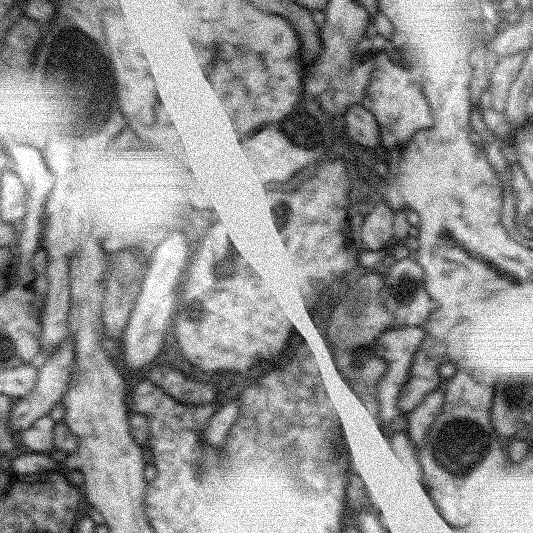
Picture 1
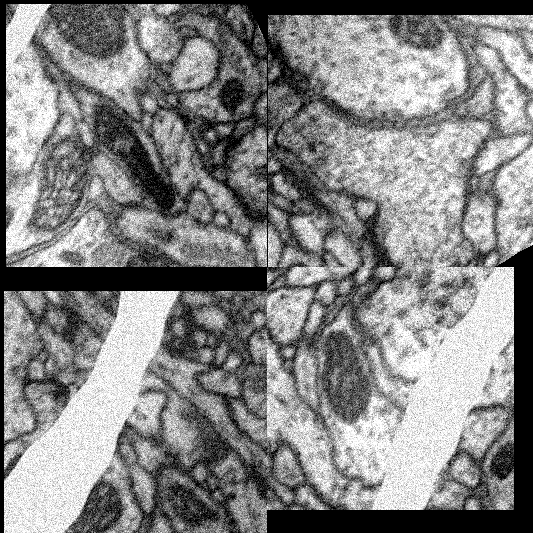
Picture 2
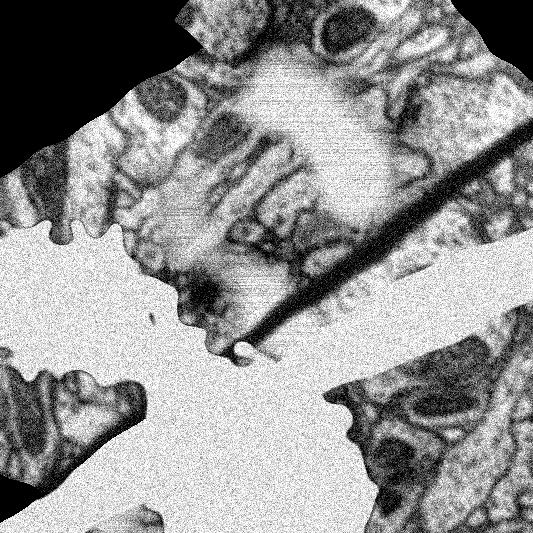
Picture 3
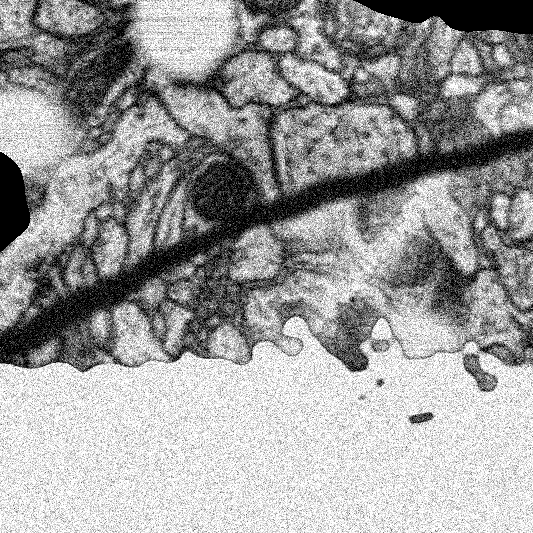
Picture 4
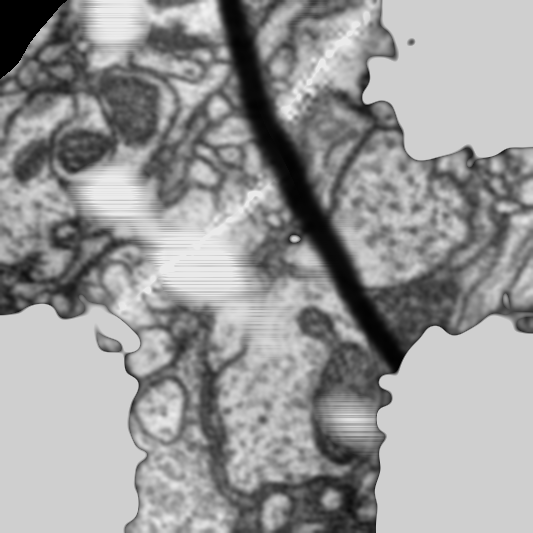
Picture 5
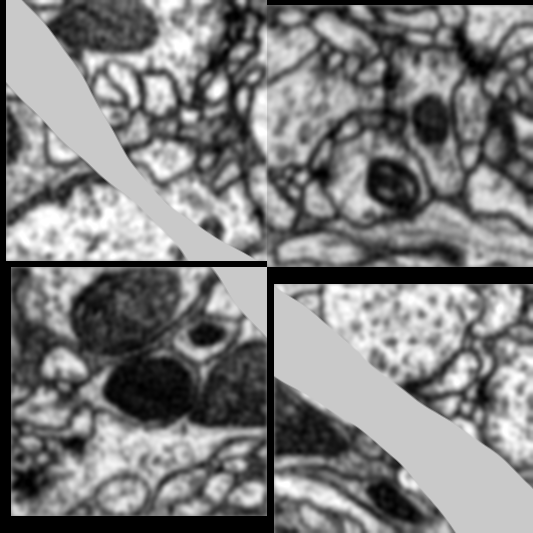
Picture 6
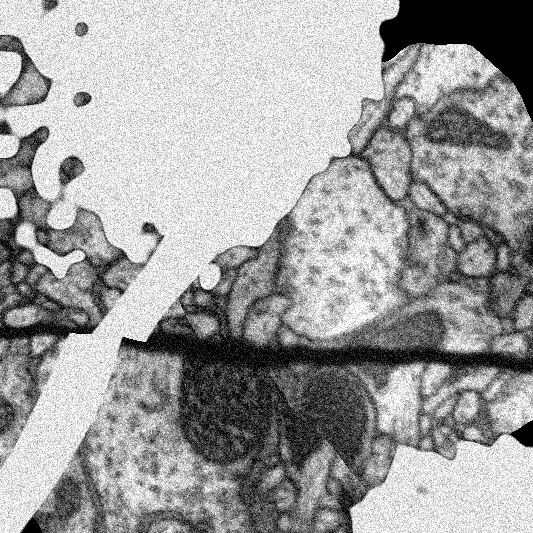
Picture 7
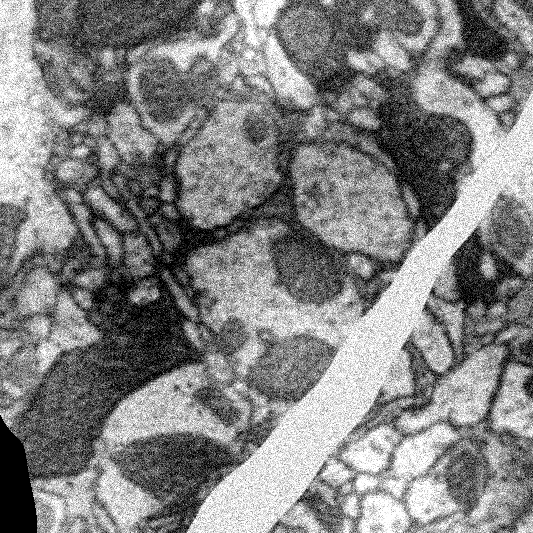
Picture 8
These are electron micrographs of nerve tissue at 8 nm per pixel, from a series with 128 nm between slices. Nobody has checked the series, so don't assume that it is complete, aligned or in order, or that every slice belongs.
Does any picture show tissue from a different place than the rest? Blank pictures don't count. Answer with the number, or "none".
8

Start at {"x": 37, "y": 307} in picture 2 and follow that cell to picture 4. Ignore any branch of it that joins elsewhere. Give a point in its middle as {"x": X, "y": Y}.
{"x": 78, "y": 274}

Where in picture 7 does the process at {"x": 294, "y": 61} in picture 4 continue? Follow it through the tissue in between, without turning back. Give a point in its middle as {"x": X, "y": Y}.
{"x": 427, "y": 236}

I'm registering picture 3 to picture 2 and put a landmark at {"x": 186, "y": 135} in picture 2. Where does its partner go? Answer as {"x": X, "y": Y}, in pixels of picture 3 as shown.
{"x": 481, "y": 497}

